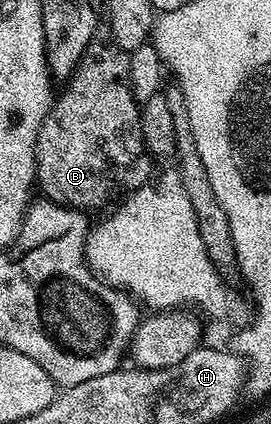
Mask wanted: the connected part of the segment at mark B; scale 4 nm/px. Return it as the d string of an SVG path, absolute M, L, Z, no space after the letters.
M96 28L95 37L85 47L70 77L66 78L63 94L54 98L51 111L41 123L35 140L35 175L42 196L59 205L80 211L92 211L110 203L114 197L122 198L152 180L153 157L144 148L140 102L135 100L129 79L128 50L111 39L110 28Z

